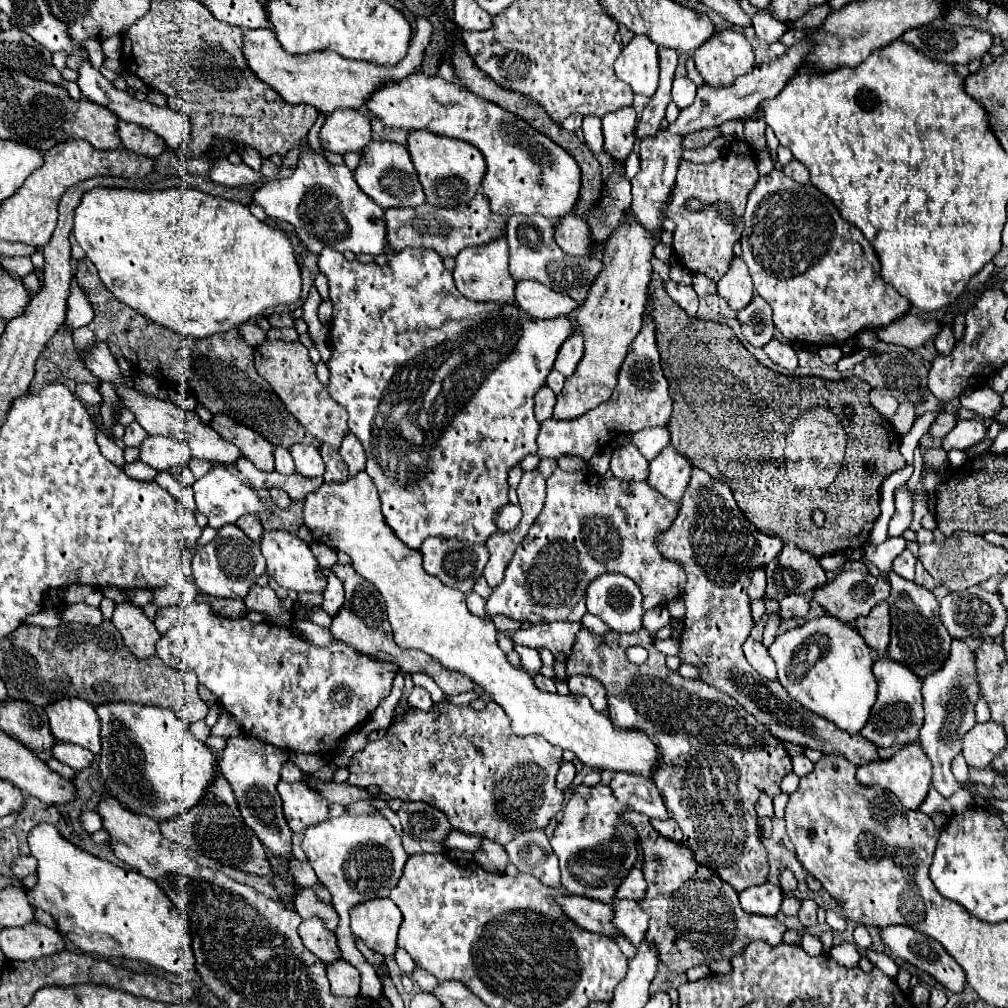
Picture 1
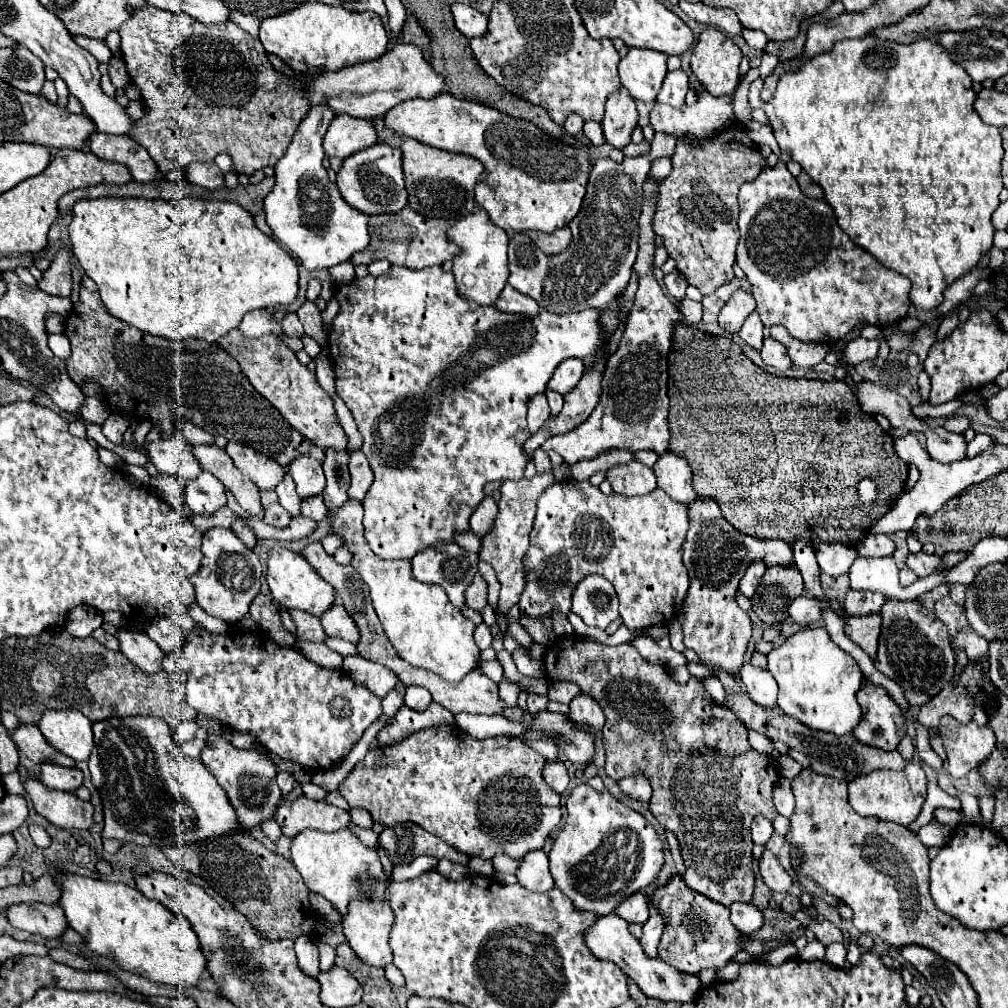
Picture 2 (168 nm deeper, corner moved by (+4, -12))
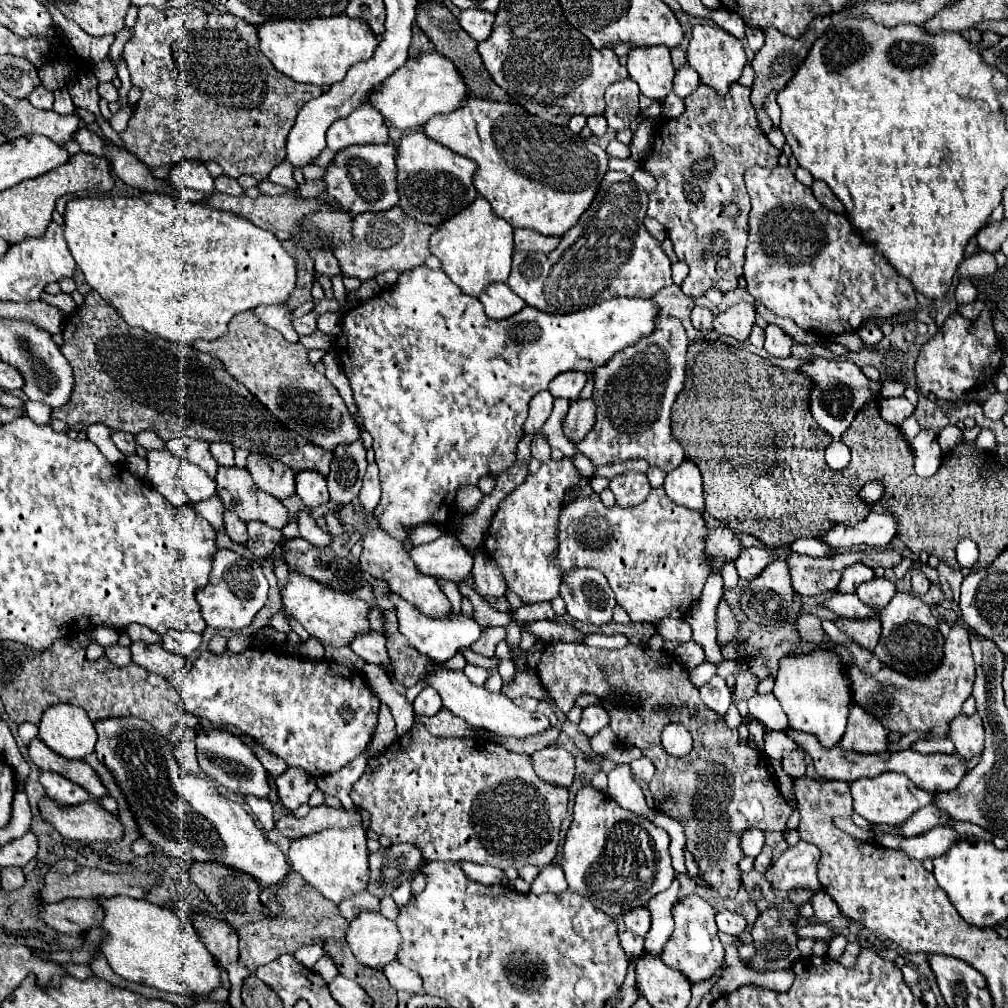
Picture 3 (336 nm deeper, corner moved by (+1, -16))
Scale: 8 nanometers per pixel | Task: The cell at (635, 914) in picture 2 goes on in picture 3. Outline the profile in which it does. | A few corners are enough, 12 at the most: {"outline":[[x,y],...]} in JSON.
{"outline":[[648,908],[624,914],[630,932],[646,936],[650,930]]}

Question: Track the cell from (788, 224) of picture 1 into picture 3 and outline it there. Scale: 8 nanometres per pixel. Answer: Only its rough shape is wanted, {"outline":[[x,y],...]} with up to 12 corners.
{"outline":[[784,166],[744,174],[744,278],[814,334],[916,308]]}

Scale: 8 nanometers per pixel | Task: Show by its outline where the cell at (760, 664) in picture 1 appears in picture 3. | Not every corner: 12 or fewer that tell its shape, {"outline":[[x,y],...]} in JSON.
{"outline":[[756,694],[750,716],[786,732],[788,716],[772,694]]}

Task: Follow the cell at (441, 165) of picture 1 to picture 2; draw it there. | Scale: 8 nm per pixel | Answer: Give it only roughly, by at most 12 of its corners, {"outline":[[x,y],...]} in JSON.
{"outline":[[403,140],[409,206],[429,218],[475,210],[481,162]]}

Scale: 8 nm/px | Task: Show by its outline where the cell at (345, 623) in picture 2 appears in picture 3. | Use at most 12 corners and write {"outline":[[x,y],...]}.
{"outline":[[380,632],[358,636],[350,648],[370,664],[394,674]]}

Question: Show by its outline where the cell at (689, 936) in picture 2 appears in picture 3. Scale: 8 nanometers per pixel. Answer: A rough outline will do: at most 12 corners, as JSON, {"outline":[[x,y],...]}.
{"outline":[[700,896],[674,906],[660,960],[692,984],[724,964],[714,908]]}

